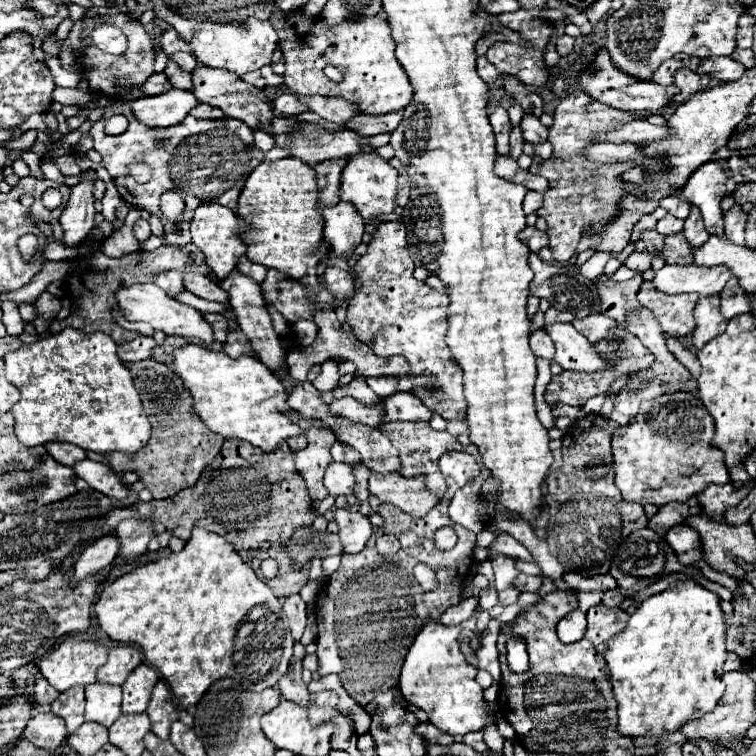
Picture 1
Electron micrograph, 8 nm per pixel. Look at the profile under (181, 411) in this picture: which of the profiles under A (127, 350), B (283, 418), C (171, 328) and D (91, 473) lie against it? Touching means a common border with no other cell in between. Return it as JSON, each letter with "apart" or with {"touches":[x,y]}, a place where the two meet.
{"A":{"touches":[139,360]},"B":{"touches":[192,404]},"C":"apart","D":{"touches":[112,468]}}

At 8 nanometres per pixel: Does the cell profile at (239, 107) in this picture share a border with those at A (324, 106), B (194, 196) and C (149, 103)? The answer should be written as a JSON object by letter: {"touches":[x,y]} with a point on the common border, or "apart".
{"A":"apart","B":{"touches":[241,121]},"C":{"touches":[195,96]}}

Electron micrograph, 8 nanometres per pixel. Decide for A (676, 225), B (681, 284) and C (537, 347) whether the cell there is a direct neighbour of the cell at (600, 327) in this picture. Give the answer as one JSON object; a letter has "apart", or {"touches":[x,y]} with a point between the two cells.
{"A":"apart","B":"apart","C":"apart"}

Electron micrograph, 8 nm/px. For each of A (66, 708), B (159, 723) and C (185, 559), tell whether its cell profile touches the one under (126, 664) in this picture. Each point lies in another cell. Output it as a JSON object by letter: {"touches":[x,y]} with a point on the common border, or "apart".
{"A":"apart","B":"apart","C":{"touches":[135,645]}}

